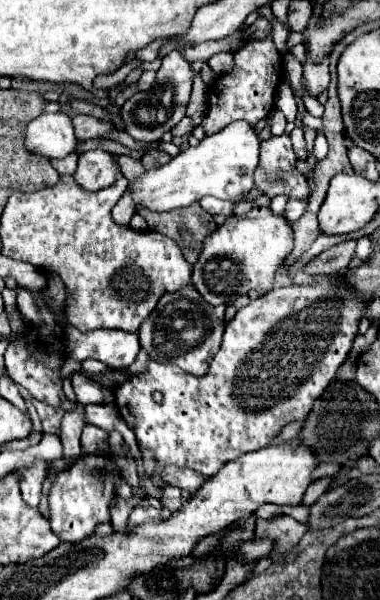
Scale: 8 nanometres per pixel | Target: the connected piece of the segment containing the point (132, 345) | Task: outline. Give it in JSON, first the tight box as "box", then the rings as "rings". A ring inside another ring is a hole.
{"box":[64,324,140,368],"rings":[[[64,324],[64,340],[70,358],[80,362],[94,358],[110,368],[126,368],[140,352],[138,334],[118,330],[94,330],[82,334],[74,326]]]}

